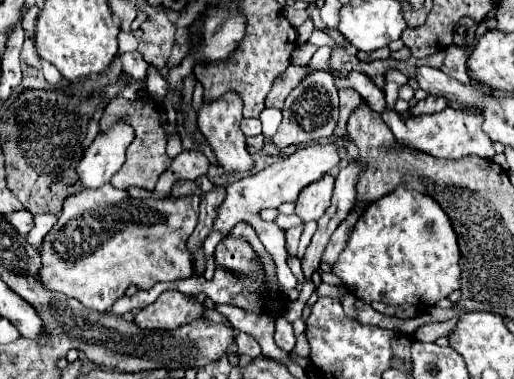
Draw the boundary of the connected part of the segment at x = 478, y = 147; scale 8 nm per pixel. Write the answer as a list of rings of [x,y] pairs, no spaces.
[[[445,108],[441,112],[435,114],[423,114],[423,116],[413,116],[409,120],[403,120],[395,110],[385,110],[383,112],[385,124],[391,128],[391,132],[395,134],[395,140],[403,146],[411,146],[415,150],[423,150],[431,156],[437,158],[463,158],[467,154],[479,154],[481,158],[491,160],[495,156],[495,148],[491,138],[483,132],[481,124],[483,124],[483,116],[477,110],[471,108]]]

